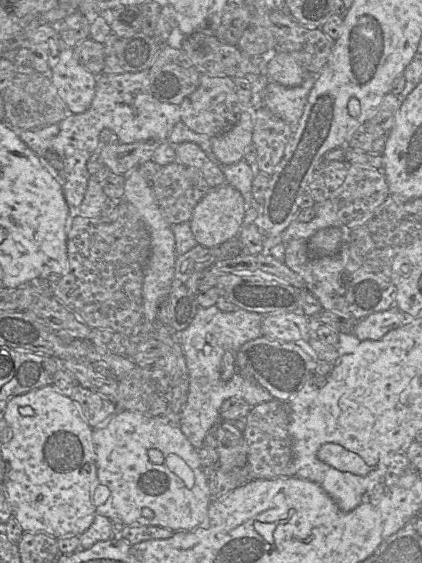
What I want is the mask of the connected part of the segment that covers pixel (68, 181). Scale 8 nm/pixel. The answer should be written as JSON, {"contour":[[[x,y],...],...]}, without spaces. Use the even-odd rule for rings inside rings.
{"contour":[[[149,69],[122,74],[102,73],[97,76],[95,94],[86,111],[79,114],[69,113],[68,116],[56,124],[29,130],[17,130],[19,138],[43,160],[45,168],[60,183],[65,200],[71,209],[71,219],[78,215],[78,207],[82,203],[90,177],[86,164],[90,156],[98,152],[101,146],[99,134],[103,129],[112,130],[122,144],[148,140],[168,140],[172,145],[176,146],[183,142],[193,142],[199,145],[213,162],[219,163],[212,151],[212,137],[196,133],[188,128],[181,121],[181,109],[179,105],[162,102],[155,98],[150,88]],[[47,153],[56,153],[61,158],[63,168],[60,171],[53,168],[46,159]]]}

